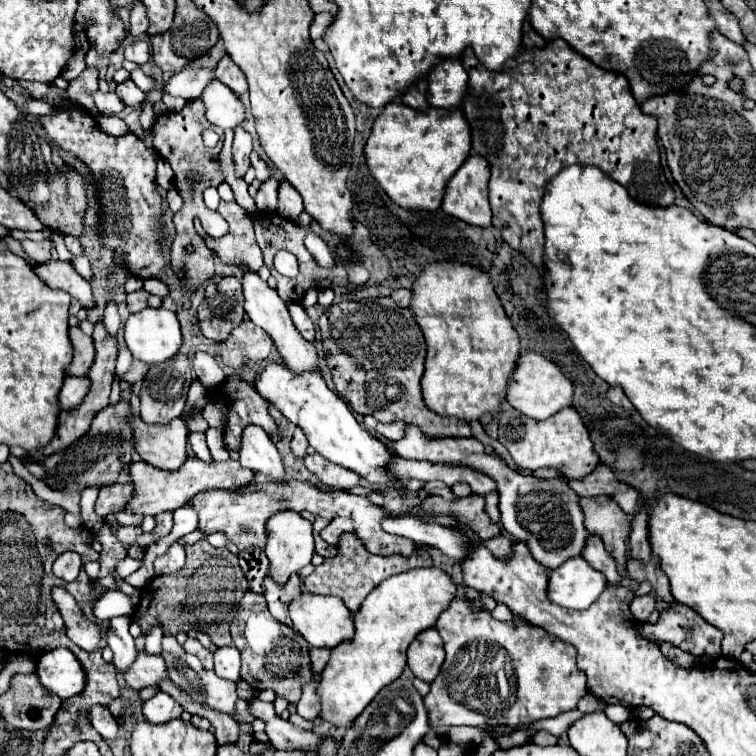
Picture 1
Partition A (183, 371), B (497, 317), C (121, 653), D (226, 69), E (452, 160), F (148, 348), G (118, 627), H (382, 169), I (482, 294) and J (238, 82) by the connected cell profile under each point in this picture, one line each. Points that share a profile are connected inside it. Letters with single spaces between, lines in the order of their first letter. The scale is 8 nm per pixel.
A
B I
C G
D J
E H
F

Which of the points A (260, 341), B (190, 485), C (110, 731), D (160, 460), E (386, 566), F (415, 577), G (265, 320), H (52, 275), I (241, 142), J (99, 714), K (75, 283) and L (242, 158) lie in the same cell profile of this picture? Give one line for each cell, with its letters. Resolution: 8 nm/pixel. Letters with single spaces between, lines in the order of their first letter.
A
B
C J
D
E
F
G
H K
I L

